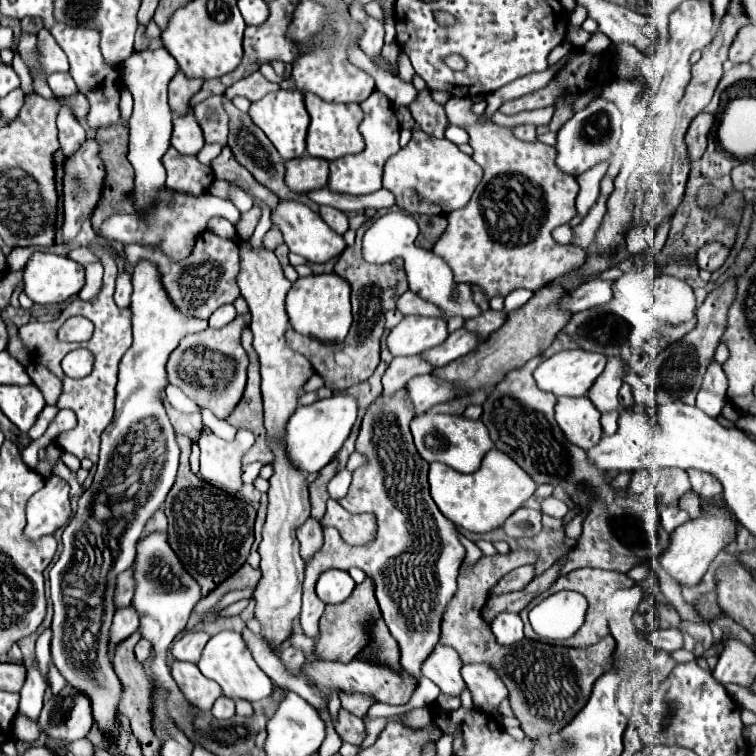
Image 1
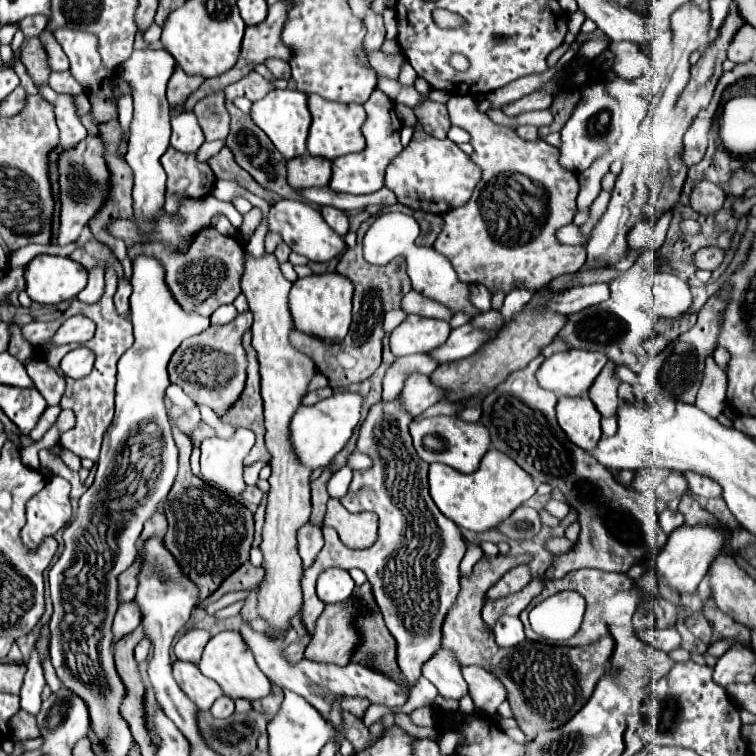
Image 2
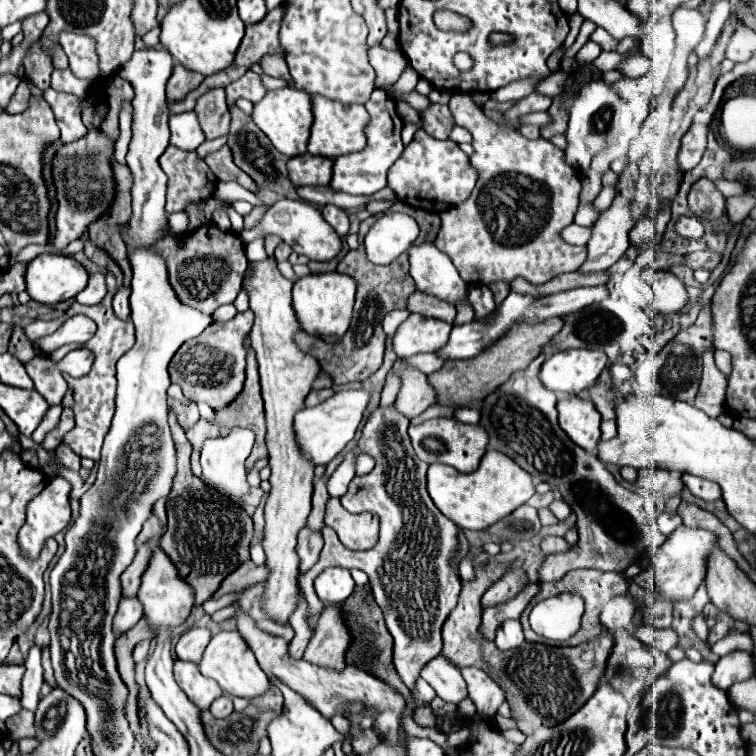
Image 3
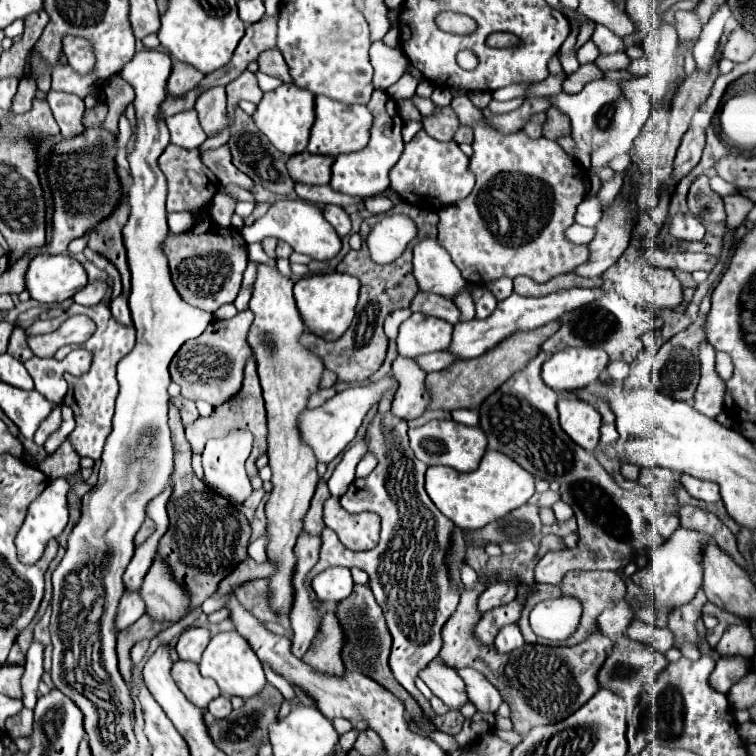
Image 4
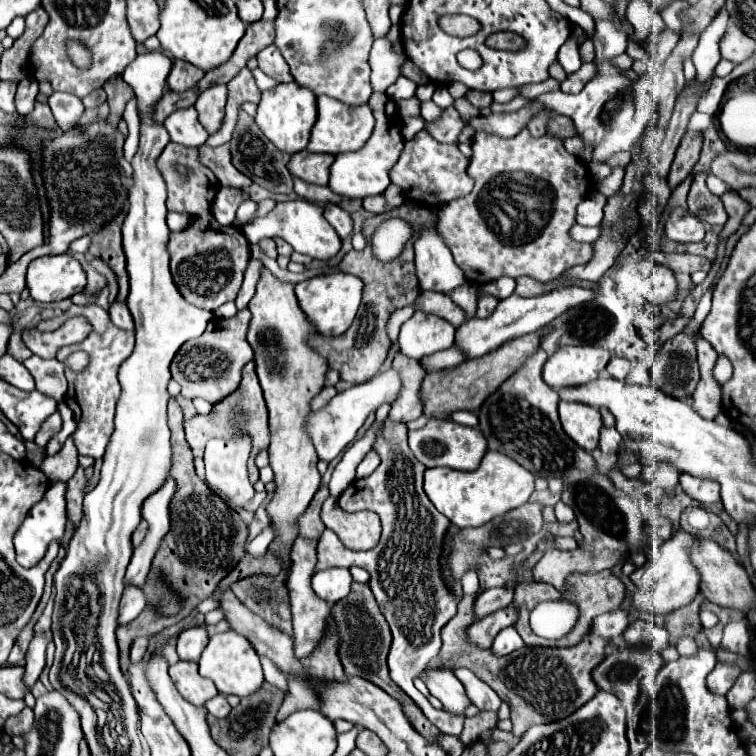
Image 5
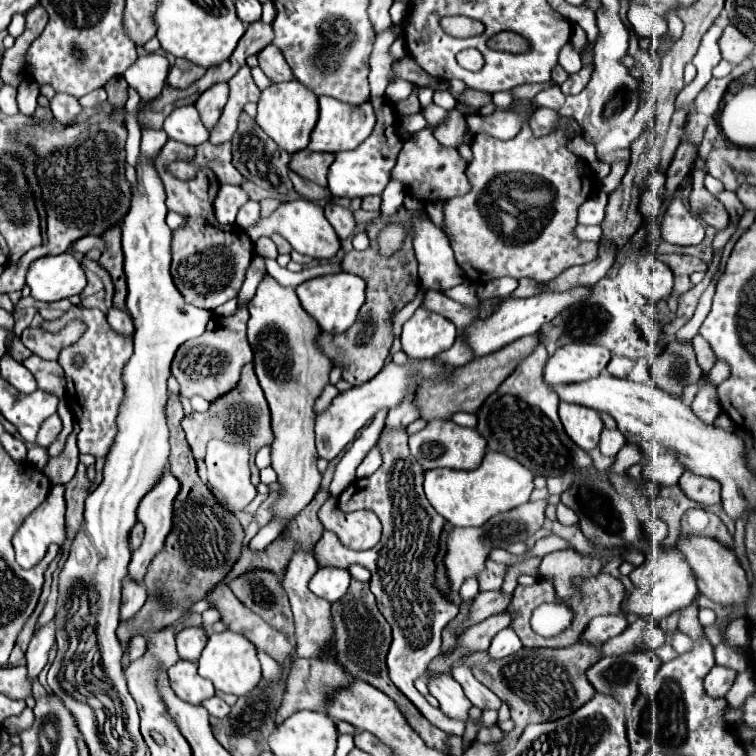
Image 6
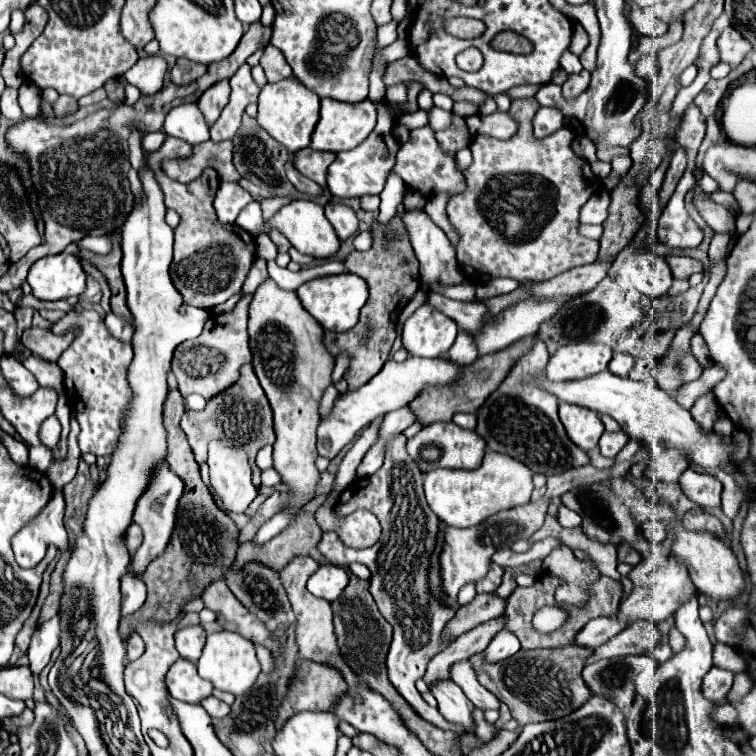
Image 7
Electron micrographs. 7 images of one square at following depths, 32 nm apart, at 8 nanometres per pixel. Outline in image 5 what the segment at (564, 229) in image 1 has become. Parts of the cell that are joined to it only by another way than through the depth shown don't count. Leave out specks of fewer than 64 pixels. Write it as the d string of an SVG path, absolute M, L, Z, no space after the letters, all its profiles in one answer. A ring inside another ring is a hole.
M574 224L570 236L572 236L572 240L576 240L576 242L594 242L596 236L598 236L598 228L584 228L584 226L580 226L580 224Z

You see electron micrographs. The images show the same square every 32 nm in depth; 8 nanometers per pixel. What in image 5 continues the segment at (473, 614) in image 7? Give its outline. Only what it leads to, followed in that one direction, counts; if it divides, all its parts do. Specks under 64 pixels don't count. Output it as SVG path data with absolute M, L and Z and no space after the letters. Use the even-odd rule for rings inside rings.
M496 586L496 588L488 588L488 590L482 590L476 598L476 606L474 606L474 612L476 612L476 618L484 618L488 616L490 612L496 612L504 606L508 606L510 602L514 600L514 590L506 588L506 586Z

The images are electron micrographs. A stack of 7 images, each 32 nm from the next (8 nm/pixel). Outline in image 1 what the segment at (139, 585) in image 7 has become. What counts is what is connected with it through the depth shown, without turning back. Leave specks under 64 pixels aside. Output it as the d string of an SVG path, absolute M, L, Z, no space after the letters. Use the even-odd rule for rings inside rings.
M132 606L120 610L114 614L114 622L110 626L110 640L108 640L108 652L114 652L114 648L126 640L130 634L138 630L138 616L132 610Z

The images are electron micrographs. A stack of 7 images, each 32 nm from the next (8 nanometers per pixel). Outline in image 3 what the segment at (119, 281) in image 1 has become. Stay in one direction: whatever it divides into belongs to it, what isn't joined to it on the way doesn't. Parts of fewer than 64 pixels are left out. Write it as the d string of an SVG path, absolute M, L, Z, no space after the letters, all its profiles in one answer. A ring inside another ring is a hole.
M120 286L118 292L116 292L116 296L114 296L114 312L116 312L116 316L120 316L122 320L128 320L128 316L130 316L128 296L130 296L130 288L128 288L128 286Z

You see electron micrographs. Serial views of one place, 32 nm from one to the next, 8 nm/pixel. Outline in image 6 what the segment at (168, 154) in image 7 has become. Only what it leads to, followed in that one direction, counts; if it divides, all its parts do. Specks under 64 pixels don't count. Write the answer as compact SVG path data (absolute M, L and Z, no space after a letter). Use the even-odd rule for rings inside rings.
M168 140L162 152L156 156L154 164L156 170L166 186L166 206L168 210L174 210L182 216L186 216L186 224L178 230L172 232L172 278L184 300L196 308L204 310L214 310L220 304L228 302L230 298L236 298L242 282L246 268L254 256L254 244L248 240L246 232L240 226L218 226L214 224L214 208L212 202L218 194L220 182L216 174L210 168L200 168L194 178L190 180L178 180L168 172L168 164L176 160L192 162L196 150L192 146L180 144L176 140Z

